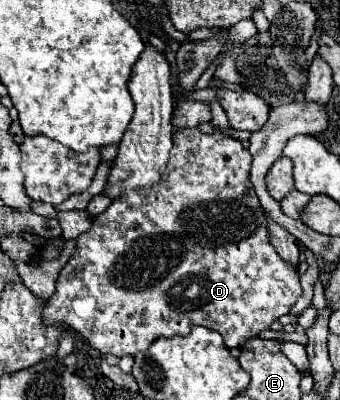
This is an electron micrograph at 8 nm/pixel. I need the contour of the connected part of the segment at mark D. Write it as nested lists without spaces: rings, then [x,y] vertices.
[[[198,128],[176,130],[172,136],[172,144],[174,146],[170,150],[170,160],[166,164],[166,170],[162,172],[160,180],[152,188],[134,190],[134,192],[118,196],[112,202],[112,206],[108,206],[102,214],[92,218],[90,230],[76,238],[76,250],[66,262],[66,266],[60,270],[60,276],[56,280],[56,292],[48,298],[42,310],[42,324],[48,326],[48,324],[64,322],[68,328],[78,332],[94,350],[122,358],[122,356],[136,356],[138,352],[146,352],[148,346],[160,336],[190,334],[192,326],[206,326],[210,330],[216,330],[222,334],[226,348],[240,348],[246,340],[256,338],[262,330],[268,330],[274,320],[290,312],[294,302],[302,294],[302,288],[300,288],[296,268],[290,262],[282,260],[278,252],[274,250],[274,246],[268,244],[266,214],[262,206],[258,204],[258,196],[248,178],[250,164],[252,164],[250,152],[238,140],[230,140],[228,136],[222,136],[220,132],[202,134]]]

